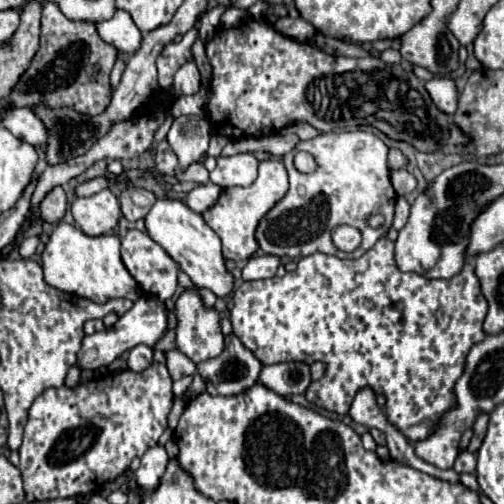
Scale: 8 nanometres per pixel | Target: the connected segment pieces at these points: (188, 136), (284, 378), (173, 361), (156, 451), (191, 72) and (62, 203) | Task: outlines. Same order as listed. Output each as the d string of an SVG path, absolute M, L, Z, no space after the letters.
M179 116L173 120L167 134L167 142L179 158L181 168L185 170L191 162L205 156L211 138L209 120L205 116Z
M287 362L287 364L273 364L263 366L259 374L259 382L273 392L281 396L289 394L305 394L307 386L311 384L309 366L299 362Z
M177 348L165 352L165 364L167 364L173 380L179 380L181 376L187 376L187 374L195 374L197 372L197 364L193 360L189 360Z
M153 446L149 448L143 458L141 458L141 466L135 472L135 478L139 480L141 488L155 488L155 484L159 484L159 476L163 476L163 468L167 466L169 458L163 446Z
M193 60L185 62L185 64L175 72L173 88L175 88L179 94L195 94L195 92L199 90L199 70L197 70L197 66L195 66Z
M55 186L39 204L41 208L41 218L47 222L59 222L65 214L65 206L67 206L67 198L61 186Z

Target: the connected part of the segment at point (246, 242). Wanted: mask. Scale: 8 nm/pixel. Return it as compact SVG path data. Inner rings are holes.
M265 160L259 164L259 176L249 188L221 190L217 204L211 206L207 212L203 212L203 220L221 238L225 260L241 262L241 260L249 260L257 252L259 244L255 238L255 230L257 230L259 222L263 220L263 216L287 194L287 188L289 188L287 172L285 172L281 160Z

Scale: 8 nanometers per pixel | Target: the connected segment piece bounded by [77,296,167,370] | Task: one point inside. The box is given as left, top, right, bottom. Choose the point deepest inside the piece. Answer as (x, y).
(146, 323)

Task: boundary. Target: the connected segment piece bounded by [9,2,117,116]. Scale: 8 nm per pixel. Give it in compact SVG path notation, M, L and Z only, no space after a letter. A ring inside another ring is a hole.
M45 2L43 8L43 28L41 28L41 48L37 58L33 58L27 72L19 78L19 84L13 88L9 102L15 106L69 106L81 114L95 116L107 108L111 102L109 72L117 58L117 50L111 44L105 44L95 24L89 20L69 20L59 4Z

